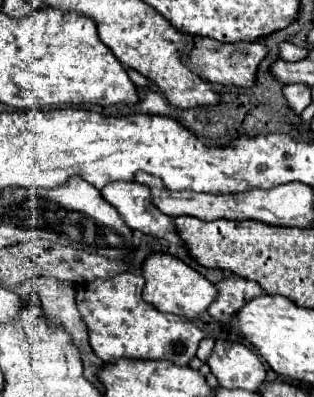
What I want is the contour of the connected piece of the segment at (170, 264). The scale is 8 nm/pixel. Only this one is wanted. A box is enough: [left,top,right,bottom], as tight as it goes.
[143,253,217,321]

